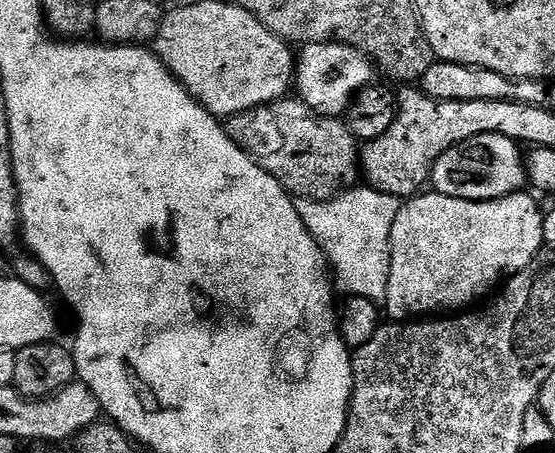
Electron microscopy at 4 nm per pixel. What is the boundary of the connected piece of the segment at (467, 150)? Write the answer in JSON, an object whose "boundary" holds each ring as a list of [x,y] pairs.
{"boundary":[[[498,135],[471,137],[459,145],[449,147],[433,166],[431,187],[438,195],[459,197],[467,201],[502,199],[518,194],[526,186],[527,172],[522,148],[515,141]]]}

